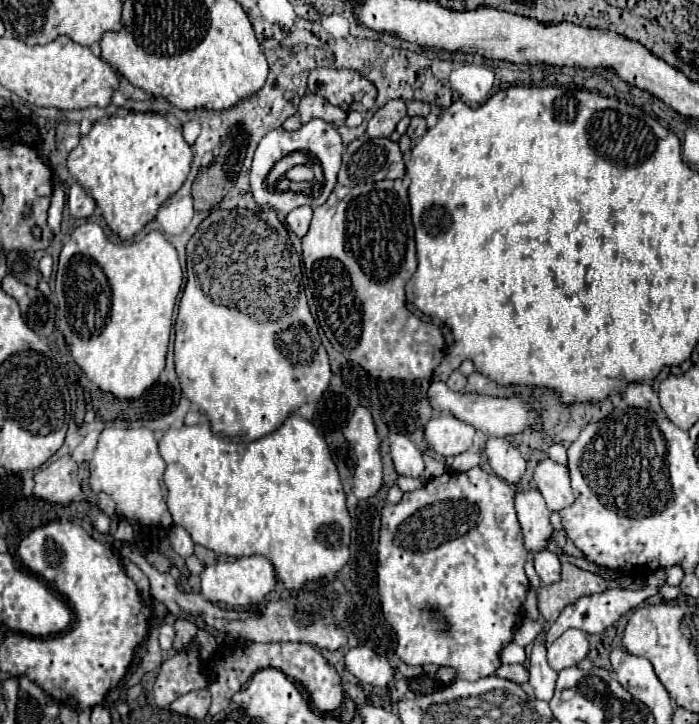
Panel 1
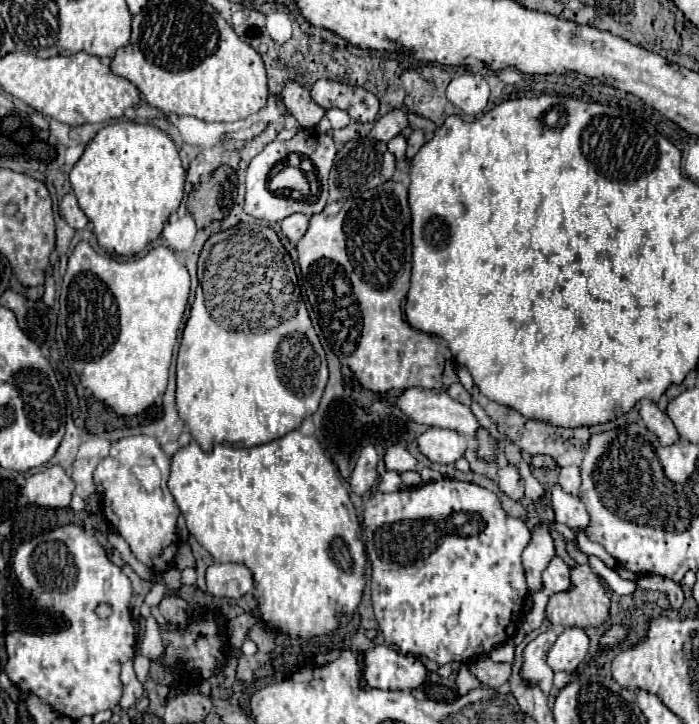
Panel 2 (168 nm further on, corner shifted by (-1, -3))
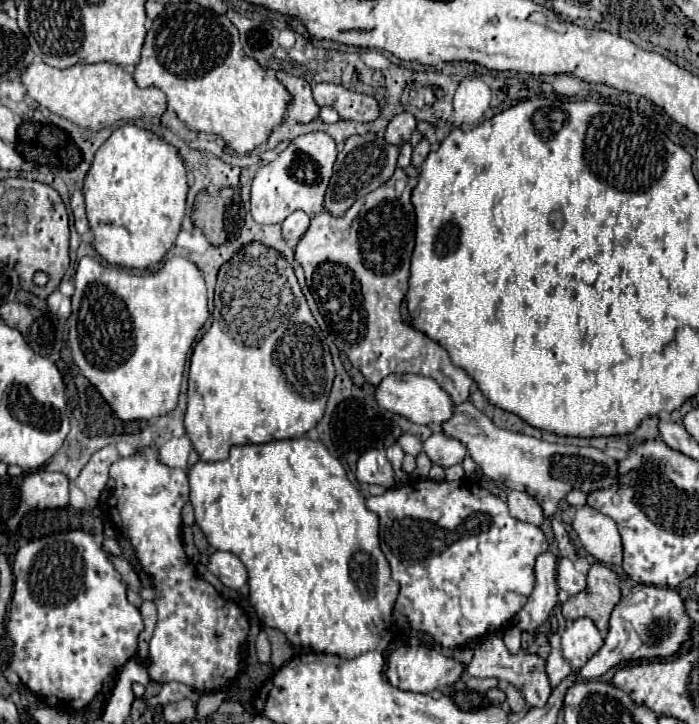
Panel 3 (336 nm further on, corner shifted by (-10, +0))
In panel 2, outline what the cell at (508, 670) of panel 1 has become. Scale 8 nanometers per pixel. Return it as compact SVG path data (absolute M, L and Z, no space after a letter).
M478 656L476 660L468 662L468 670L478 678L478 682L490 688L498 688L510 678L510 664L492 662L488 656Z

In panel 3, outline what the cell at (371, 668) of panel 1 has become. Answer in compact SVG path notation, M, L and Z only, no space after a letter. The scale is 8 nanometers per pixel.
M399 645L391 651L389 659L387 659L387 679L393 687L397 689L405 689L405 691L415 691L415 693L431 693L433 689L443 689L447 685L453 685L459 675L463 673L465 665L457 663L455 659L449 659L445 655L441 655L437 649L433 647L425 647L425 645Z

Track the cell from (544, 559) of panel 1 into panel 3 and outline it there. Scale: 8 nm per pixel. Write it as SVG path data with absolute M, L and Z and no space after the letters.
M559 559L559 569L557 569L557 585L569 595L577 595L585 589L585 575L579 573L573 567L571 559Z

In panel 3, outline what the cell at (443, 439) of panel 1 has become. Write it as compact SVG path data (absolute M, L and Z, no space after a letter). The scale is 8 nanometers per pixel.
M435 431L427 441L423 441L423 451L431 459L431 463L441 467L451 467L455 463L461 463L467 455L467 449L459 445L453 437L447 437L443 431Z

